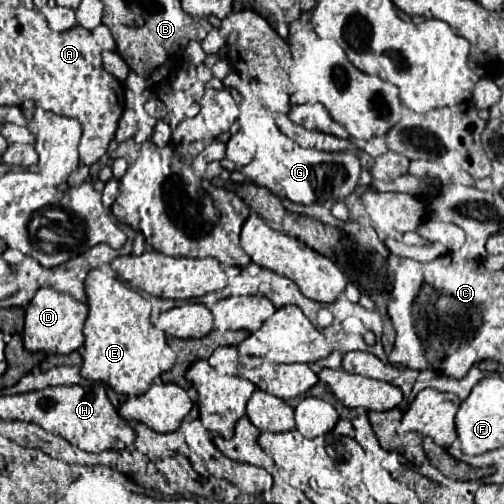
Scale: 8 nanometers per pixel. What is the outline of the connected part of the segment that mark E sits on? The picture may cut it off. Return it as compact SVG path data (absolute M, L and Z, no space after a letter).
M92 270L86 276L86 294L88 294L88 322L92 330L86 334L84 352L82 352L82 378L100 380L112 386L118 394L140 396L144 394L152 380L162 372L168 372L176 354L166 344L164 332L154 330L150 322L150 302L132 290L126 282L120 282L116 276L108 276L100 270Z

